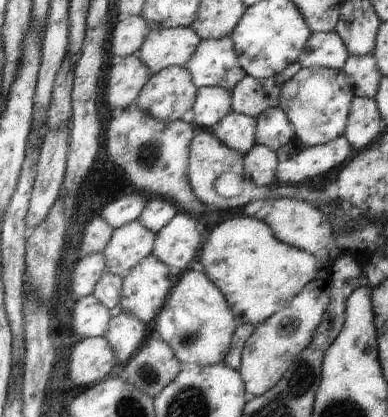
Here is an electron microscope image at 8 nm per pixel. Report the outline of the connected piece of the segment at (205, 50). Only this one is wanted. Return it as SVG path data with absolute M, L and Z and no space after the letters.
M230 36L219 40L200 40L196 51L194 51L184 67L190 72L193 84L197 88L220 86L229 92L247 74L240 67L234 49L234 42Z

